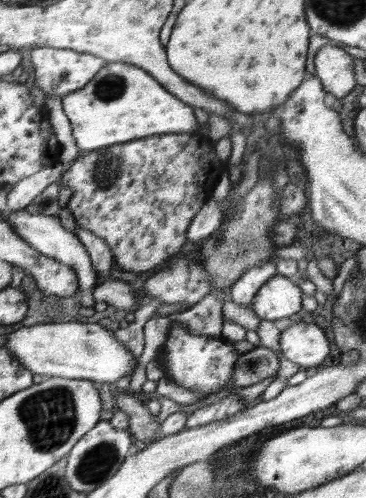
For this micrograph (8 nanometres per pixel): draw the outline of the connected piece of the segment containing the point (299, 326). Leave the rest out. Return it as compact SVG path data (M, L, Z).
M300 321L299 323L293 323L291 326L282 325L280 351L286 361L300 365L303 369L317 367L329 355L329 341L325 332L317 324Z

